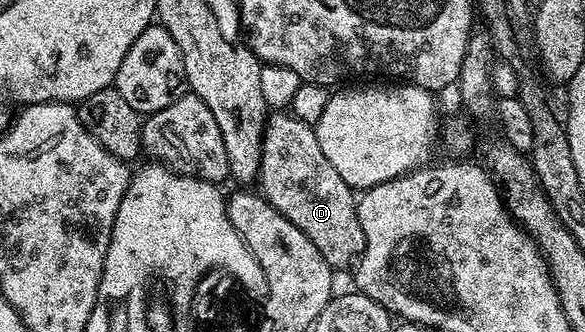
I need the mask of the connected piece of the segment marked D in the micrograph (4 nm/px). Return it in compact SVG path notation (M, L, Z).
M289 111L272 112L263 127L257 185L274 209L313 239L313 247L325 255L332 270L350 266L353 258L363 252L365 235L359 222L356 190L351 188L350 180L325 159L314 128Z

